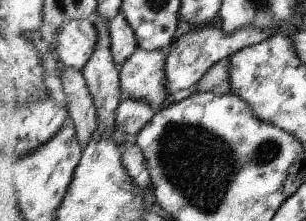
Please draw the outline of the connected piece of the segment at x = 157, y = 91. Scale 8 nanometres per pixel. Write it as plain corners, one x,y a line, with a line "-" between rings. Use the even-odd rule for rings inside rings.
143,47
127,61
121,70
122,89
126,97
149,99
149,102
162,111
174,105
167,91
167,61
169,51
147,51

